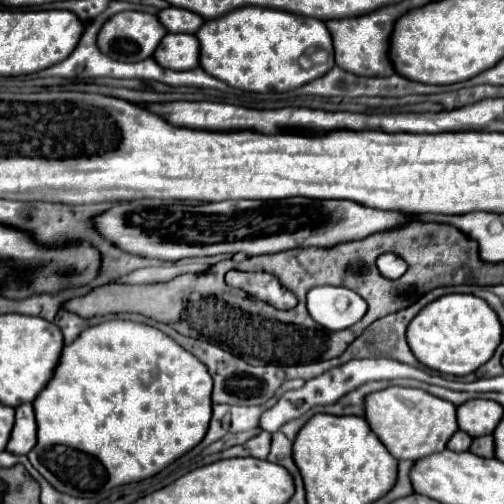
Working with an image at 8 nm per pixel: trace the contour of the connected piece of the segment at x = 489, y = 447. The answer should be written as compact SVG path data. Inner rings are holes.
M485 435L485 437L473 439L473 445L471 445L469 451L475 453L475 455L479 455L479 457L493 457L493 455L495 455L493 435Z

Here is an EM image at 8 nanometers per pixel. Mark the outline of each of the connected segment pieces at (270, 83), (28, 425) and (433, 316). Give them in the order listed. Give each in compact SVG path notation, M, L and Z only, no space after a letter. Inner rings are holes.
M241 7L219 19L205 21L203 27L195 33L195 37L201 45L199 65L207 69L207 73L211 73L213 77L243 91L265 93L269 91L269 87L278 92L291 91L311 83L313 79L323 77L329 69L335 67L333 43L325 23L287 11L275 11L265 7ZM309 47L325 49L329 53L329 61L311 69L303 69L299 65L299 57Z
M23 403L17 407L15 427L11 439L7 443L7 451L15 455L27 455L37 443L37 423L31 403Z
M443 295L419 311L407 327L407 343L429 369L463 377L487 363L501 341L501 323L495 311L475 295Z

